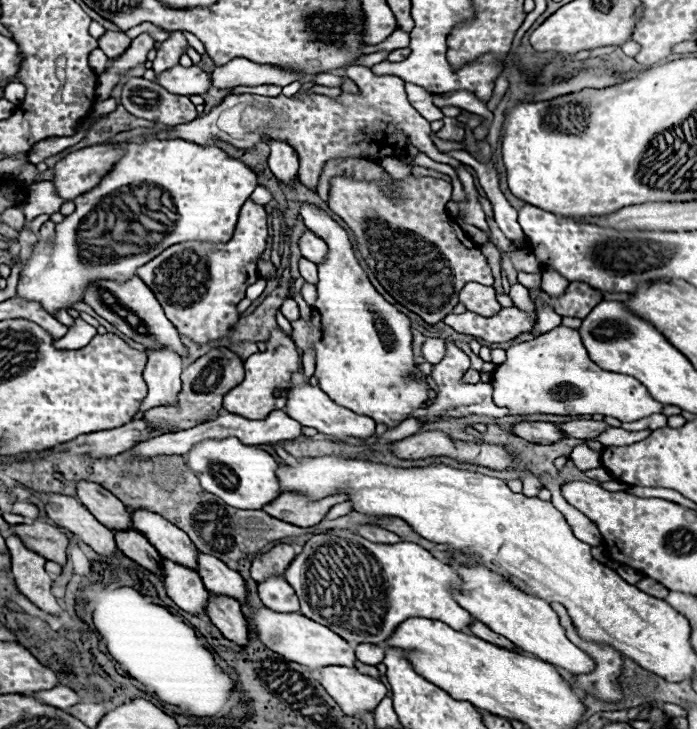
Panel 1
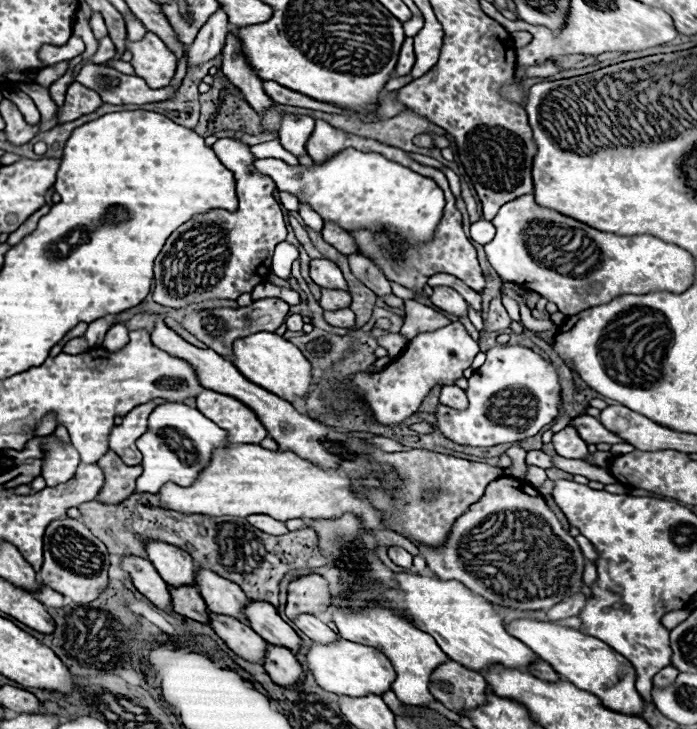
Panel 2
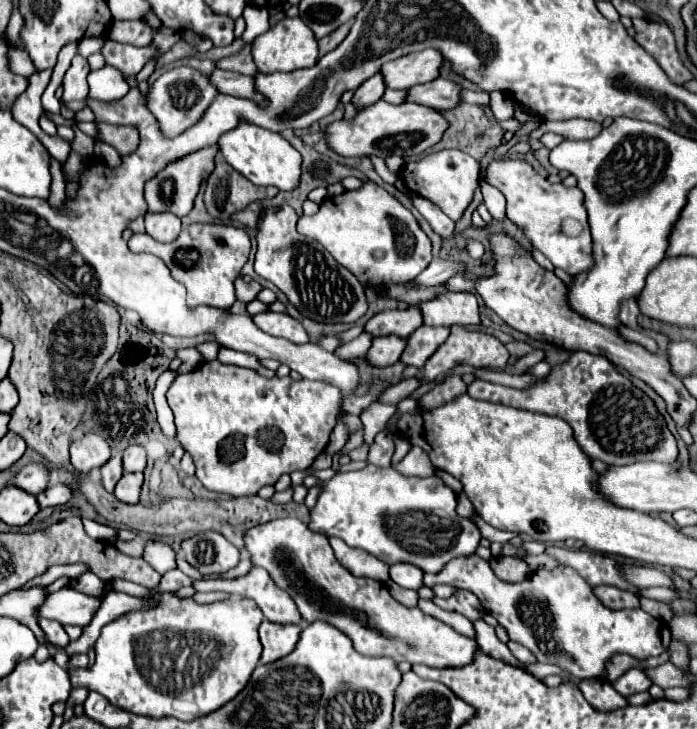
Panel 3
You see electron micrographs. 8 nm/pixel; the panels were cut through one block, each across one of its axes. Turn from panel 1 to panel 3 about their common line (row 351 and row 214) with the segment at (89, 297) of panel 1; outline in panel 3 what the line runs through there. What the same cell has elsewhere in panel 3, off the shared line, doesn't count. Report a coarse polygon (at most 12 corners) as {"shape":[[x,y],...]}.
{"shape":[[218,148],[172,160],[144,186],[148,212],[192,210]]}

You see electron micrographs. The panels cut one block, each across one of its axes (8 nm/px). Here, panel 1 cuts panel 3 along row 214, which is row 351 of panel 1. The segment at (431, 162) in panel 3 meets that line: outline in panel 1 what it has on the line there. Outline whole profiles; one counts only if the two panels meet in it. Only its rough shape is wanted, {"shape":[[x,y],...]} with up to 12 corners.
{"shape":[[452,342],[430,374],[438,386],[428,416],[508,416],[492,386],[462,384],[470,358]]}

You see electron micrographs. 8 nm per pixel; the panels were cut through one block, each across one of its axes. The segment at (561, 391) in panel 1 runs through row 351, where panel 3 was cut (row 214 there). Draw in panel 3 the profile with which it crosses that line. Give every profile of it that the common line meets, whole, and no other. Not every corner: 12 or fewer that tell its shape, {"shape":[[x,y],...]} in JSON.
{"shape":[[500,158],[486,180],[554,266],[592,266],[578,188]]}

